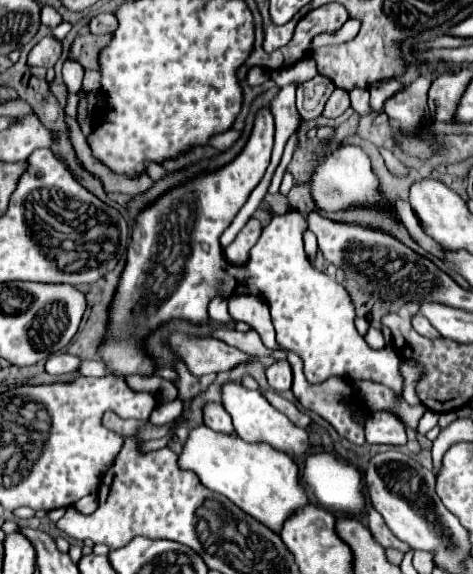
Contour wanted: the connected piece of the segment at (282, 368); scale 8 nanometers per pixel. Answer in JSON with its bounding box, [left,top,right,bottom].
[266,361,292,393]

